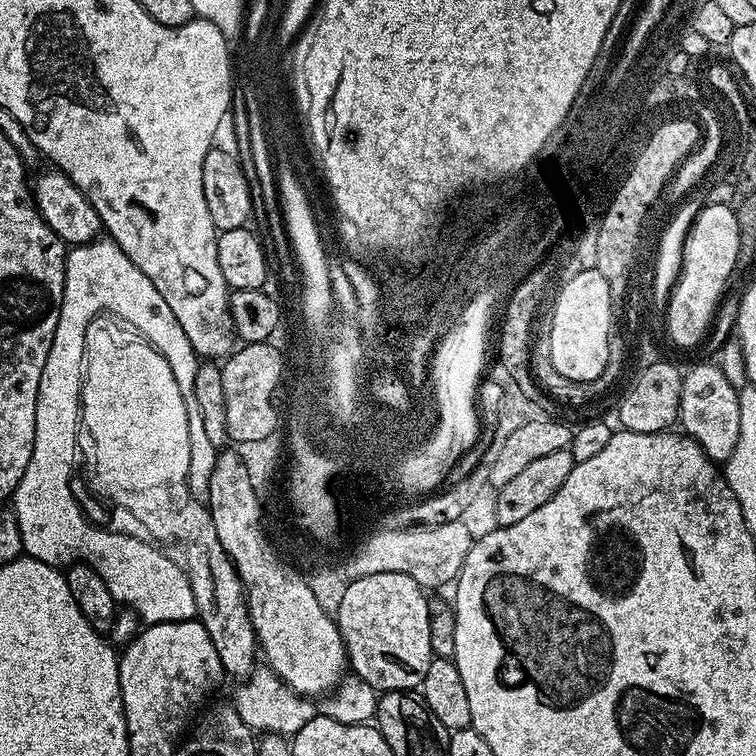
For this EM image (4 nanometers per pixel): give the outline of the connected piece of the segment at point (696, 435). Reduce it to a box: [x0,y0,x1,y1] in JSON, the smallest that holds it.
[679,363,741,462]

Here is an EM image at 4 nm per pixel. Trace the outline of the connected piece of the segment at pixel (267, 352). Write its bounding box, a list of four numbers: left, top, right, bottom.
[220,343,280,441]

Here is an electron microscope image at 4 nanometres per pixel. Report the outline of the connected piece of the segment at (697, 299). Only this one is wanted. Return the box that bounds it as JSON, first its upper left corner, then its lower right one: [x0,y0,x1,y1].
[671,203,740,346]

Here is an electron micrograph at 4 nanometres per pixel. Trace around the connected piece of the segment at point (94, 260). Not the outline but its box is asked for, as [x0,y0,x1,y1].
[10,238,202,625]

